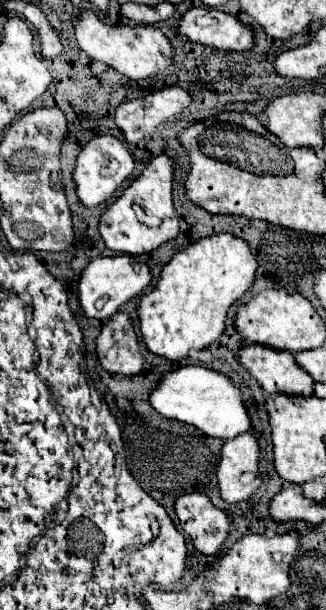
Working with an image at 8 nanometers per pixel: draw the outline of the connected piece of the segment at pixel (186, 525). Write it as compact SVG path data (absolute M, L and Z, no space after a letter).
M186 493L178 497L174 509L180 527L192 539L192 545L204 555L216 555L230 527L226 513L216 509L204 493Z

